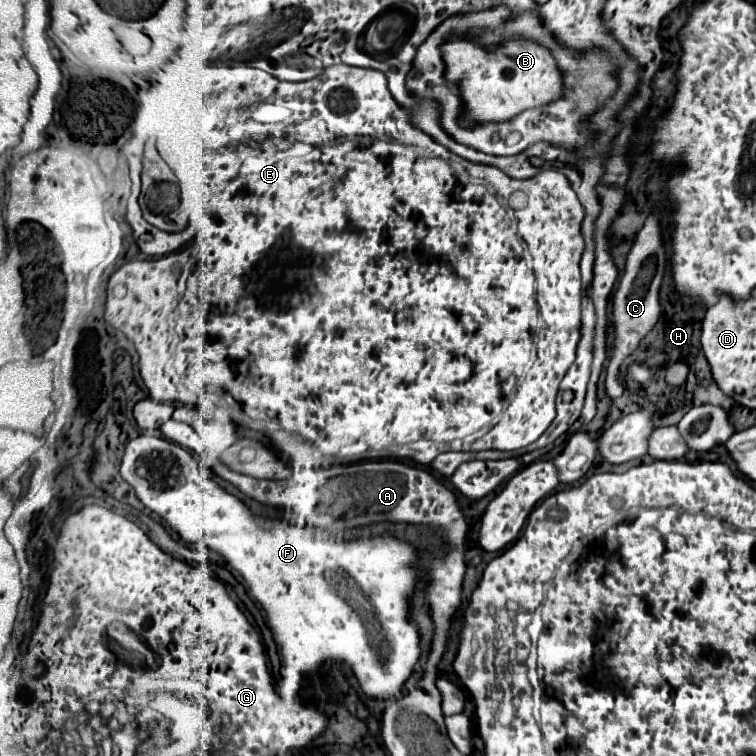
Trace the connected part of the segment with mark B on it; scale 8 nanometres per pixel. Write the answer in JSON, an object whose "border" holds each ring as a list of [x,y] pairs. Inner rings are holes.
{"border":[[[453,35],[445,45],[441,45],[445,57],[445,79],[453,81],[461,89],[461,101],[465,117],[461,127],[477,127],[483,123],[511,121],[517,113],[525,109],[545,107],[562,96],[563,73],[557,67],[553,53],[531,39],[509,39],[497,45],[497,49],[487,49],[475,35]]]}

